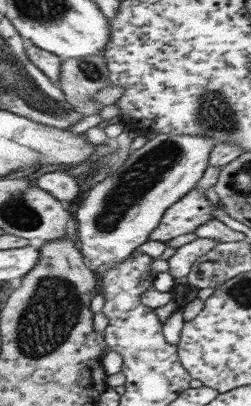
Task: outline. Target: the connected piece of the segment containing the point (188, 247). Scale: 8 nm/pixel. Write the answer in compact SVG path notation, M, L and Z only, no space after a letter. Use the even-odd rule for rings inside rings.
M197 237L193 241L176 248L173 255L167 259L167 272L172 278L186 277L192 263L210 251L215 244L217 242L211 238Z

